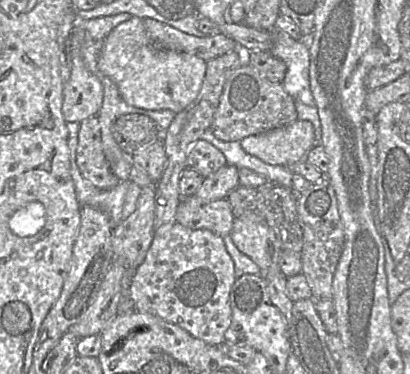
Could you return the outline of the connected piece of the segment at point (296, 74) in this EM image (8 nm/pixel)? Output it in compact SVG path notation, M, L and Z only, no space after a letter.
M269 30L274 36L269 52L286 64L286 73L281 84L285 91L305 105L314 106L314 98L310 89L309 48L302 41L291 38L284 31Z

